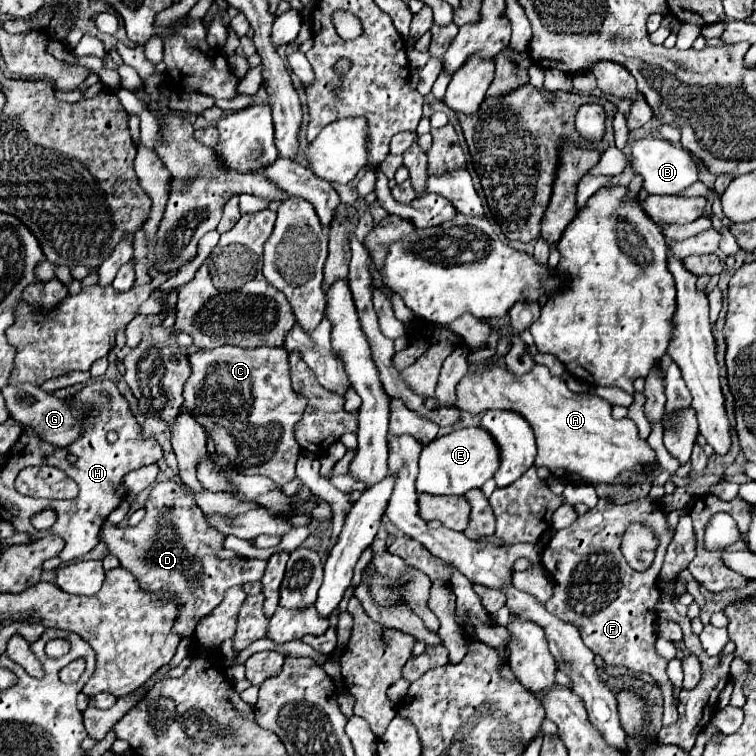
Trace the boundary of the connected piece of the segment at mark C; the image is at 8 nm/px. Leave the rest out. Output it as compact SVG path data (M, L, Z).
M219 346L219 348L215 348L215 350L199 350L199 352L195 352L195 354L189 356L189 362L191 362L193 372L191 372L189 380L185 382L185 392L183 392L183 396L185 396L185 408L193 414L193 418L195 418L205 430L209 430L209 434L211 434L211 438L213 438L213 442L215 442L215 450L217 450L219 454L229 456L231 468L233 468L235 472L241 472L241 474L261 474L261 476L271 478L271 480L273 480L275 484L279 484L279 486L291 482L291 480L297 476L297 474L295 474L295 464L297 464L297 458L299 458L301 448L299 448L299 444L297 444L297 440L295 440L295 436L293 436L293 428L295 428L295 424L301 420L303 410L305 410L305 406L307 406L307 400L305 400L303 396L297 396L297 394L293 392L291 384L289 384L289 362L287 362L287 356L289 356L289 354L287 354L283 348L267 348L267 346L249 348L249 350L235 348L235 346Z

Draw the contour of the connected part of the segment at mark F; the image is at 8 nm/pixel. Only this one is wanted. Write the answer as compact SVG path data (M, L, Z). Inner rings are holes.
M601 498L595 508L591 508L587 514L581 514L569 528L559 530L545 546L541 558L553 580L553 596L547 600L549 612L553 612L559 620L573 624L579 630L583 644L593 654L601 656L605 664L621 664L629 670L651 674L661 684L665 696L665 726L677 722L679 716L673 702L673 686L665 672L667 660L655 650L655 604L661 596L661 592L657 590L657 578L665 558L665 554L661 554L661 548L667 548L671 544L673 534L675 530L669 528L667 516L651 498L641 498L623 506L611 504L609 500ZM633 522L651 526L661 540L657 558L647 572L629 568L619 548L627 526Z

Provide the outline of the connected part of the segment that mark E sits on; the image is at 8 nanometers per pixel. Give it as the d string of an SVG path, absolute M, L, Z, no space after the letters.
M461 428L445 436L435 438L431 444L423 446L419 458L417 492L419 494L453 494L461 496L473 488L481 488L499 468L499 448L491 440L489 432L483 428Z

